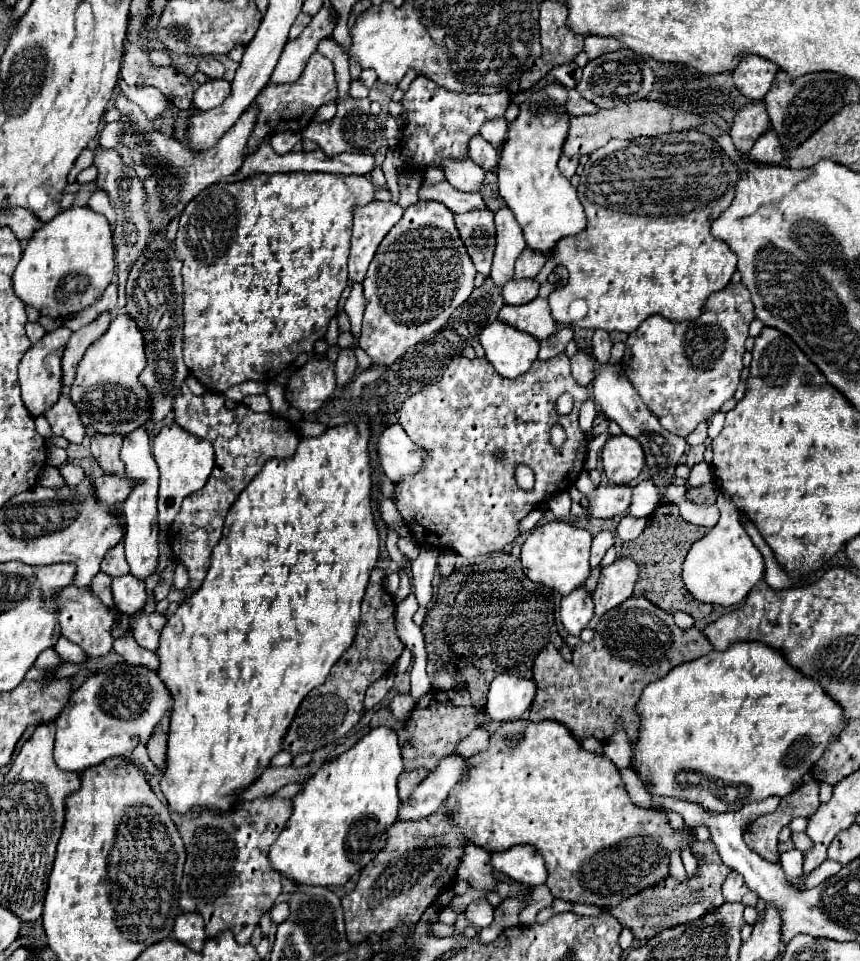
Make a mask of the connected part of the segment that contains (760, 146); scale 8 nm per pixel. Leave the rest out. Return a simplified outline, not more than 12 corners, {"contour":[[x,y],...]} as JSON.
{"contour":[[767,130],[751,148],[751,160],[781,164],[779,138]]}

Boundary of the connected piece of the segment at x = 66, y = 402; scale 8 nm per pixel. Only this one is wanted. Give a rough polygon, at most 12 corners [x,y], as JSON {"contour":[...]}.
{"contour":[[63,394],[45,414],[55,436],[81,444],[85,428]]}

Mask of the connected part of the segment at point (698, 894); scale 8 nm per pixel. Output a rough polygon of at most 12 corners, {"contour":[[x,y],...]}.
{"contour":[[711,840],[695,842],[703,866],[611,906],[635,938],[697,920],[725,902],[731,870]]}

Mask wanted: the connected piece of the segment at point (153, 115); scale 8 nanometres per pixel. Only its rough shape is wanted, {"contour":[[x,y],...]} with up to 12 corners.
{"contour":[[123,86],[151,122],[169,112],[179,114],[159,90],[149,86]]}

